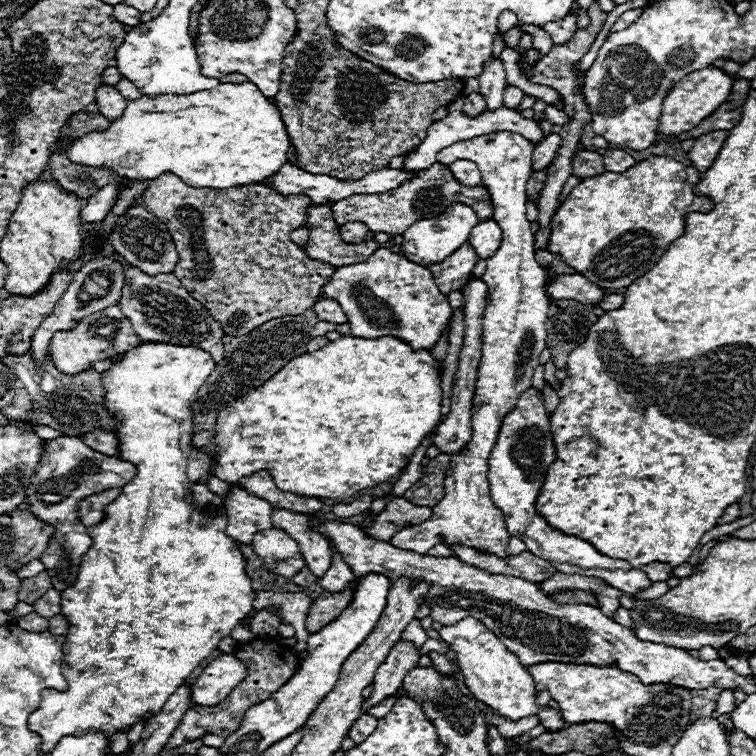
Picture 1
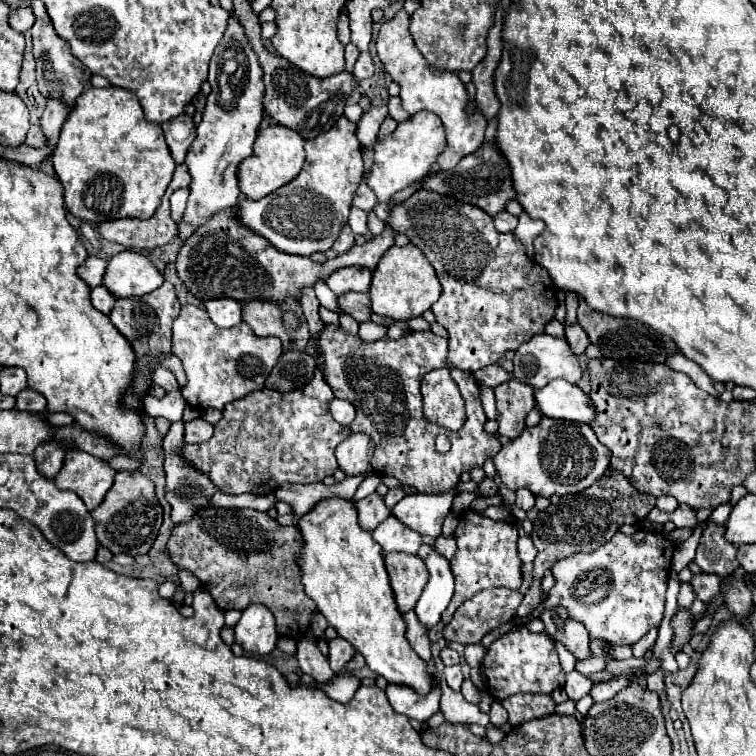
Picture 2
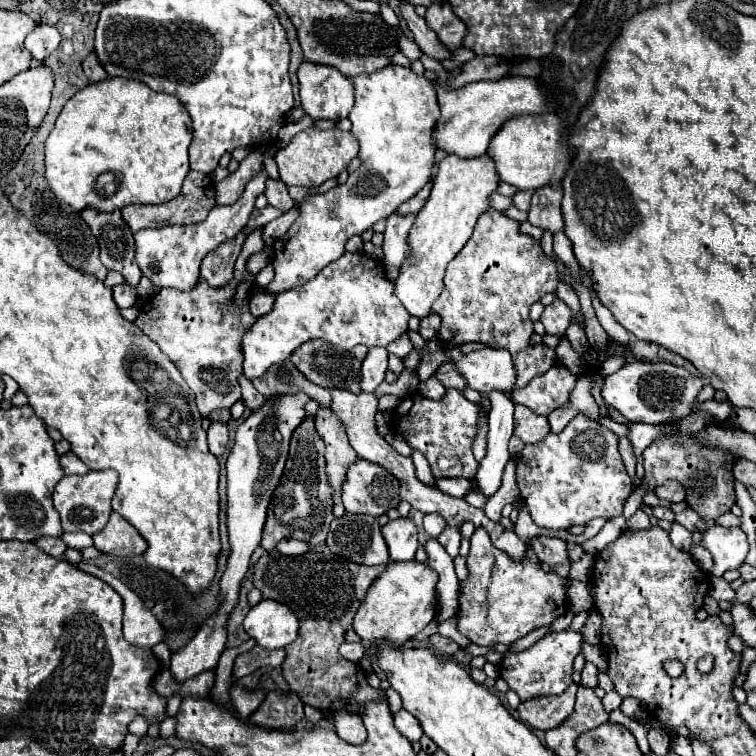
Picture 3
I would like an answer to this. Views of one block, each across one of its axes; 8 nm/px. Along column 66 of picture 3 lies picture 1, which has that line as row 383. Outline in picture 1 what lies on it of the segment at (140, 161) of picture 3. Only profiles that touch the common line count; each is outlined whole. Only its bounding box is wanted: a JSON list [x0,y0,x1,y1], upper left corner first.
[28,342,256,752]

